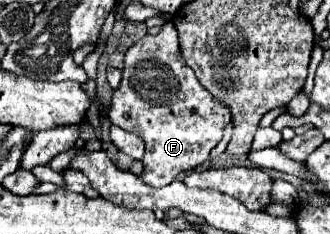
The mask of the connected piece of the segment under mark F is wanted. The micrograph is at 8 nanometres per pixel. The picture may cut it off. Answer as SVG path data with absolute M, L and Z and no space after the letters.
M169 21L161 27L159 35L145 35L125 53L123 79L113 93L109 119L113 125L145 141L143 173L139 177L149 187L165 187L179 173L191 171L209 159L211 149L223 139L231 111L211 99L211 93L197 83L195 73L183 63L177 31Z

